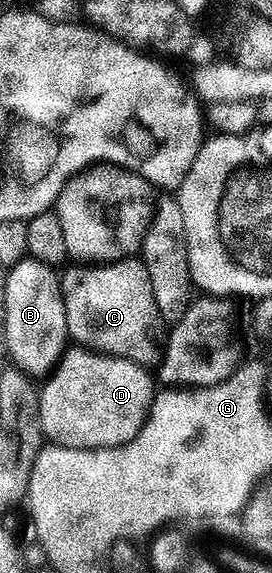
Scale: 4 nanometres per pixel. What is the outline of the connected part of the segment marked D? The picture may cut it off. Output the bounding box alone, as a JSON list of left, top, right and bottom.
[38,345,156,449]

